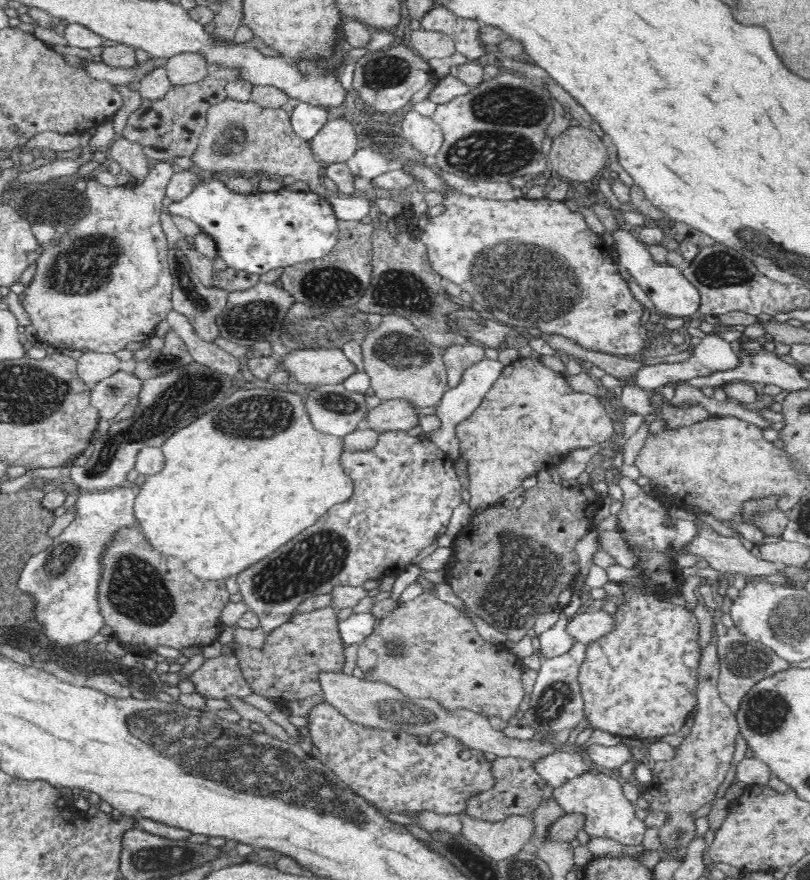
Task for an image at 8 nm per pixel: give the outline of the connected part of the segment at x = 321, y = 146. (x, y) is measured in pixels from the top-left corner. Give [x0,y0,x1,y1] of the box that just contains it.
[309,117,360,166]

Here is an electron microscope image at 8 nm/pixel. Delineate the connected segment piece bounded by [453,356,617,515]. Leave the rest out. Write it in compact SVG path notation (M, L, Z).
M517 358L514 362L510 362L508 366L503 366L500 376L496 382L488 389L488 392L484 395L482 402L474 408L469 415L466 415L461 421L458 421L453 426L453 433L458 441L459 456L464 460L466 464L466 472L468 472L468 490L470 491L470 509L473 511L473 515L480 510L486 510L490 506L500 502L504 496L514 491L516 488L522 486L522 481L542 469L548 469L548 464L554 464L556 460L560 460L562 456L571 453L573 450L590 448L596 444L606 444L606 440L612 437L617 432L614 427L612 419L607 415L604 409L604 404L598 399L596 394L578 392L572 388L572 385L567 383L567 380L562 377L558 372L554 372L550 367L544 366L539 359L534 358Z

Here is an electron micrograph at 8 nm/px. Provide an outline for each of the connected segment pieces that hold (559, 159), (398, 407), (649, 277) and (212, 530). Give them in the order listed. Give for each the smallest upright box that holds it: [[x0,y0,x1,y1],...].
[[547,126,611,185],[362,399,418,432],[610,226,699,320],[132,385,352,582]]

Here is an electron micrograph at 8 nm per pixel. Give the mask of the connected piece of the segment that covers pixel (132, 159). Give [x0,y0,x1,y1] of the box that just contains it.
[107,137,150,186]

